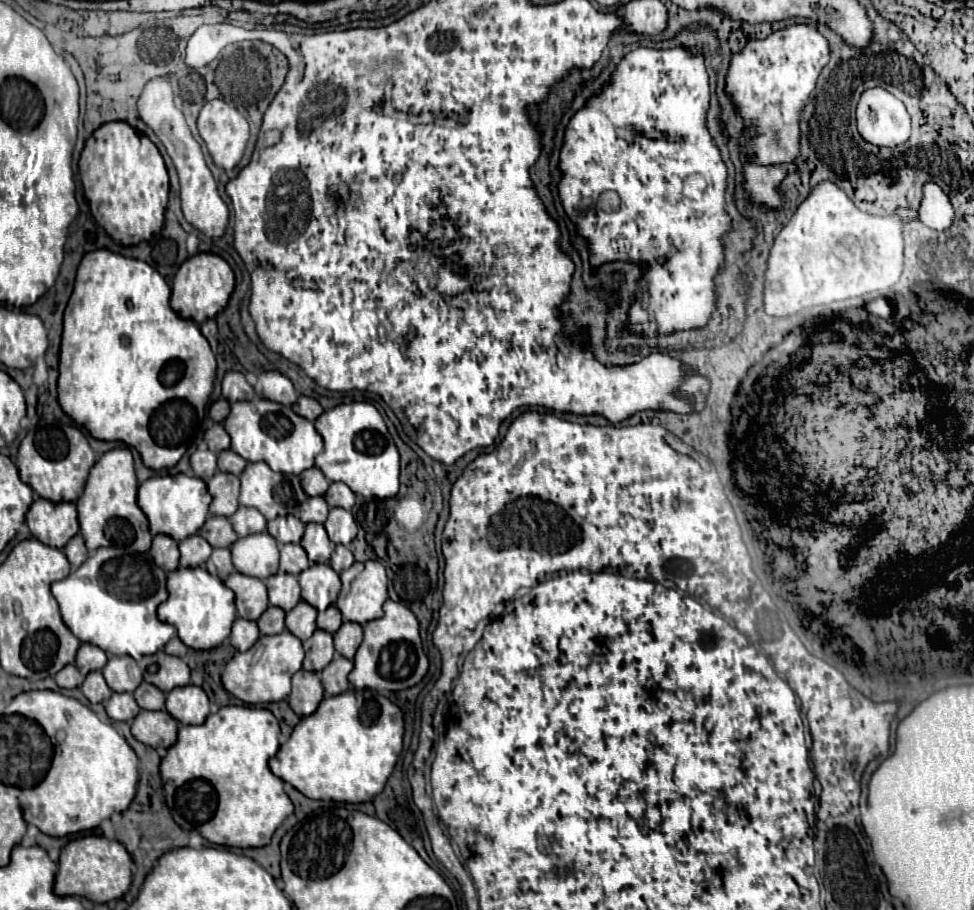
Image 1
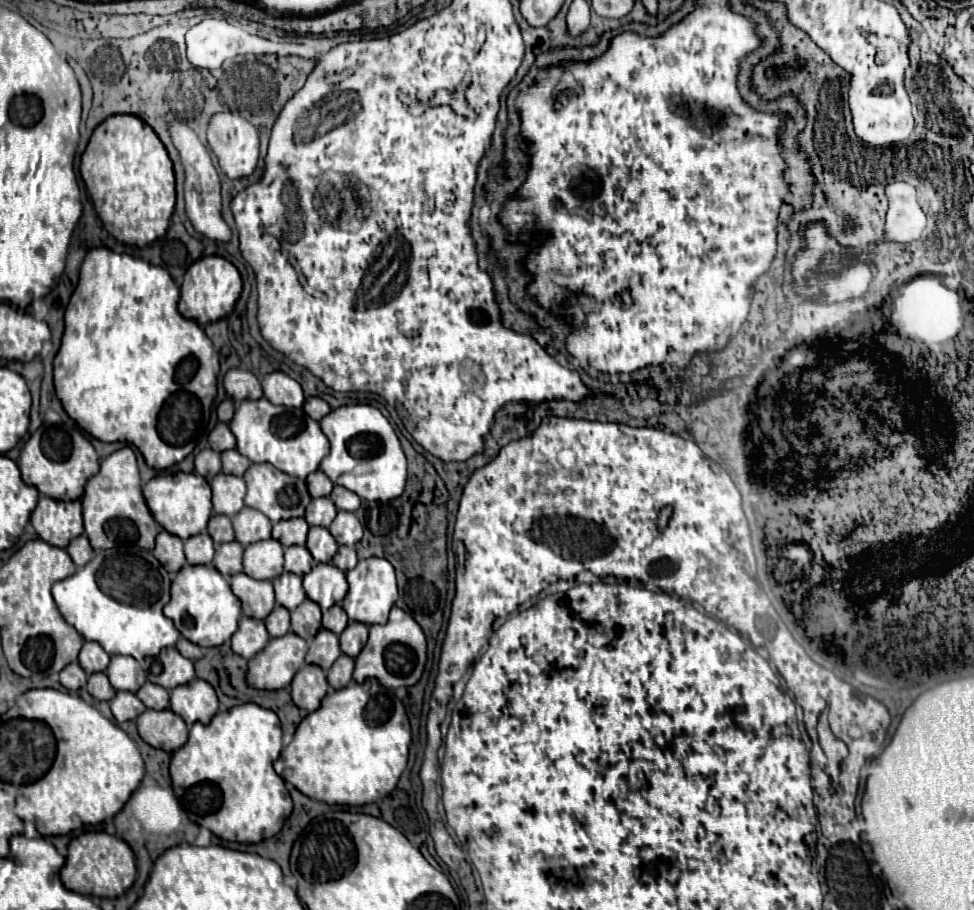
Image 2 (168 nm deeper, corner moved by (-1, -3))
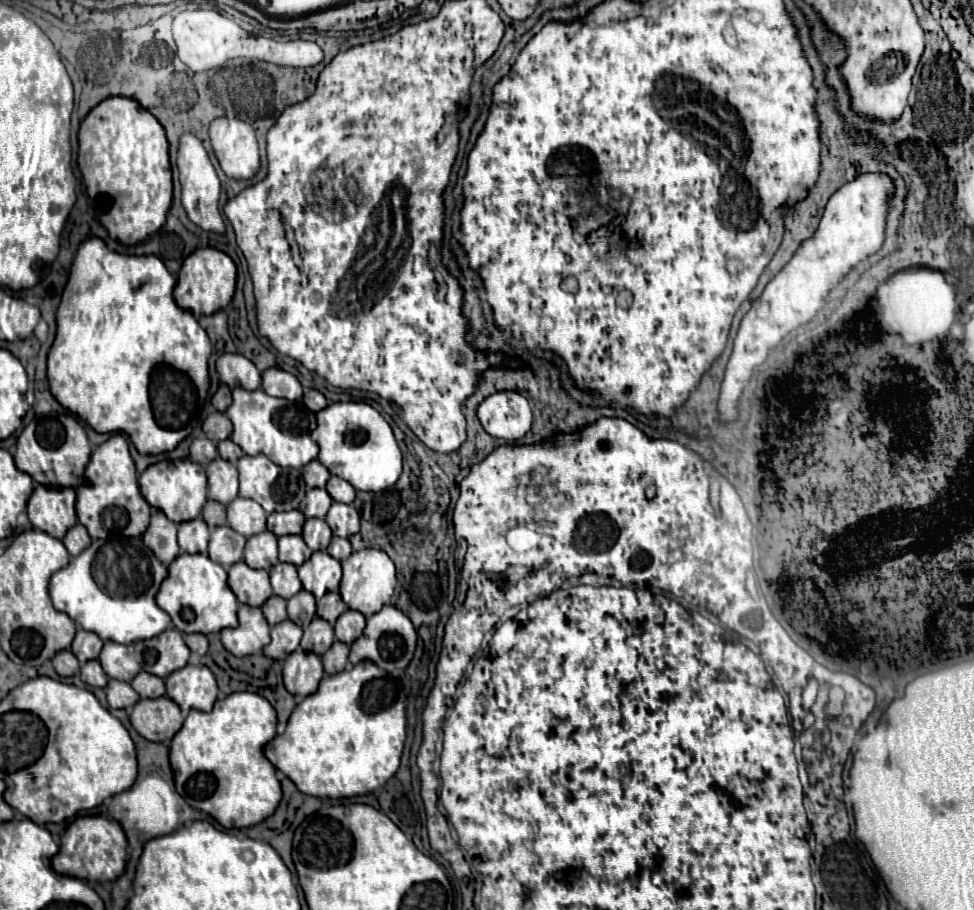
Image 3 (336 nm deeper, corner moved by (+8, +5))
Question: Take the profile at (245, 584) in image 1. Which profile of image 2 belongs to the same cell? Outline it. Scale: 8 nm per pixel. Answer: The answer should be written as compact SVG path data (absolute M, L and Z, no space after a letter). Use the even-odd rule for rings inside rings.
M238 573L230 581L234 595L242 603L242 613L254 619L266 619L274 609L274 589L270 581L258 581Z

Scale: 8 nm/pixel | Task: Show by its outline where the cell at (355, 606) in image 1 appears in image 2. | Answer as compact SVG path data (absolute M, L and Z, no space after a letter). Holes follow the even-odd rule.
M378 557L358 561L358 565L354 569L346 571L346 579L350 583L350 589L348 589L348 595L342 601L342 607L348 613L348 617L358 621L358 623L366 623L366 625L386 623L388 613L398 599L396 573L394 573L392 563L386 561L386 559L378 559Z

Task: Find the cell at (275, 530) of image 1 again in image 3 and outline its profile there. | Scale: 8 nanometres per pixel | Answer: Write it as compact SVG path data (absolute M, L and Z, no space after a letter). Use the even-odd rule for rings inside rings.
M277 511L267 517L267 529L281 535L299 535L305 523L305 515L301 511Z

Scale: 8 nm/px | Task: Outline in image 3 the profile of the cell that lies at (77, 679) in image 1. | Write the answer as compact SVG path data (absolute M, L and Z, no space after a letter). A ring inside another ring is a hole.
M71 651L57 653L57 657L53 657L53 667L59 673L59 677L71 677L79 673L79 661L77 657L73 657Z

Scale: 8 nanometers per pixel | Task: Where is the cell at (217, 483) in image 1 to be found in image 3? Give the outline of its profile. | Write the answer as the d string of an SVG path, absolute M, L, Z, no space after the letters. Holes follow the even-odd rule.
M217 457L205 467L205 473L209 481L209 499L227 505L237 497L237 467L233 463Z

